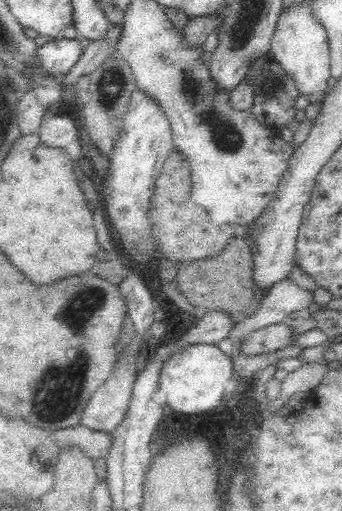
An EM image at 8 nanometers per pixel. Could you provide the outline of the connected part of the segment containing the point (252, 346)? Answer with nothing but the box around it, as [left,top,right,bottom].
[240,322,294,355]

